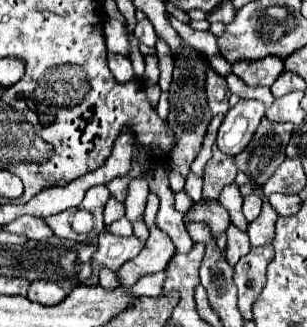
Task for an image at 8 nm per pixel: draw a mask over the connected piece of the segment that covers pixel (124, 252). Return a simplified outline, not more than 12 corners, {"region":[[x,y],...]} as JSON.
{"region":[[99,236],[93,276],[79,286],[99,284],[101,266],[117,272],[133,260],[143,242],[135,236]]}

